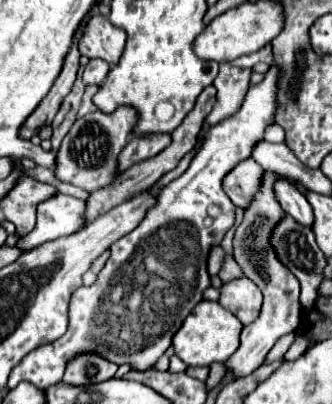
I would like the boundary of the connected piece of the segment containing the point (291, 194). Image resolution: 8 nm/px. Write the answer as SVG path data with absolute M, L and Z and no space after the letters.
M280 180L276 184L276 198L284 212L290 214L298 224L312 226L312 206L308 204L306 196L296 190L296 186L286 180Z

